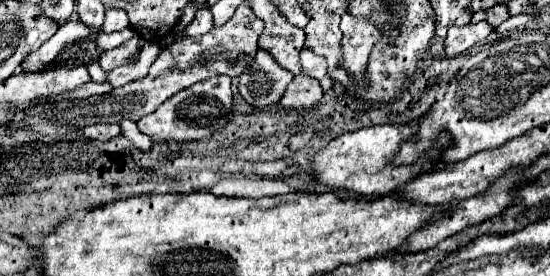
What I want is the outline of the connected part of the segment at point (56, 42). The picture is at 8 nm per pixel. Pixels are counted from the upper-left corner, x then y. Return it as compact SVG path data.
M67 20L65 24L61 24L61 28L33 54L29 54L23 64L21 70L25 72L37 72L39 68L47 66L49 62L53 62L53 58L69 44L69 42L77 42L79 38L89 38L93 34L93 28L85 26L79 20Z

